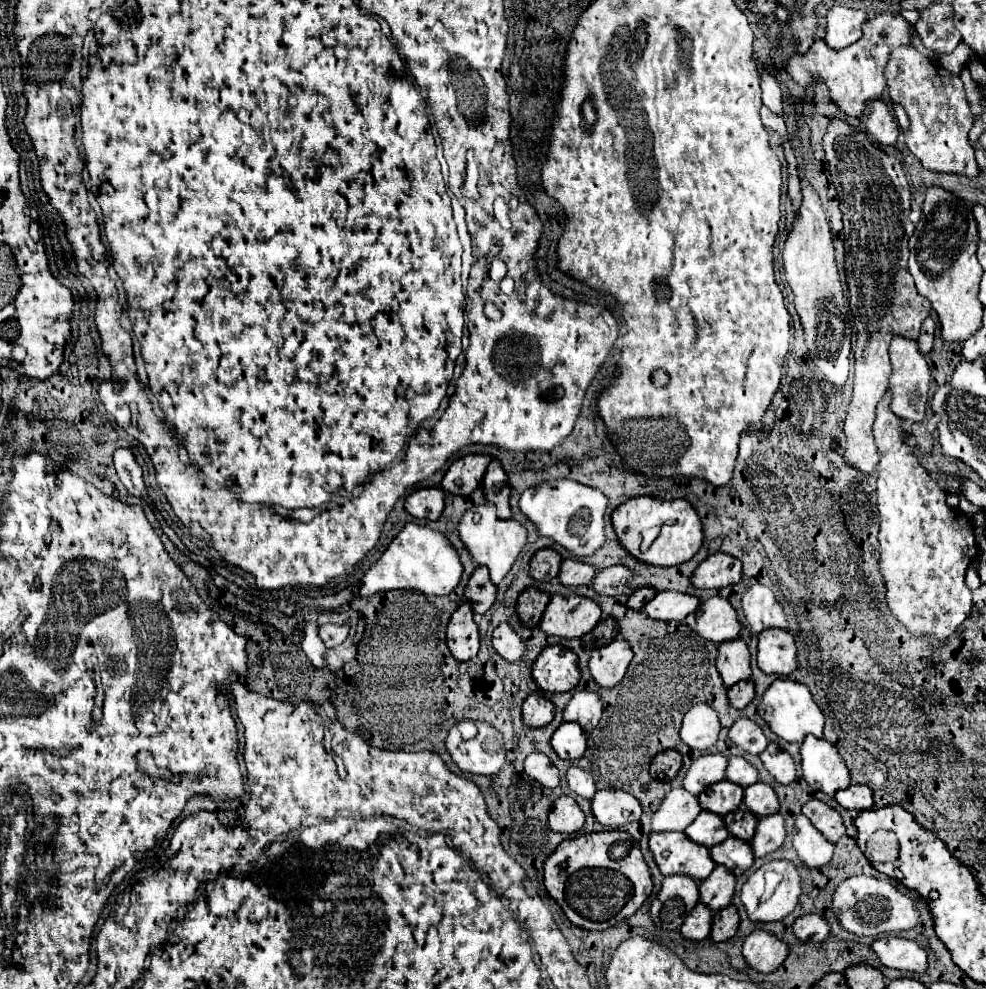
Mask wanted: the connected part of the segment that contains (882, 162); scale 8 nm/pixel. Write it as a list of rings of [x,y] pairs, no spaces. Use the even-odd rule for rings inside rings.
[[[846,115],[828,117],[828,129],[822,137],[822,149],[826,153],[828,171],[832,185],[836,187],[836,199],[840,203],[842,221],[844,221],[844,247],[846,247],[846,281],[850,287],[850,311],[854,315],[854,335],[856,343],[852,345],[856,371],[854,371],[854,395],[848,407],[844,431],[846,431],[846,461],[860,469],[862,473],[872,473],[878,465],[878,447],[874,443],[872,425],[876,419],[876,405],[882,395],[888,391],[888,379],[892,373],[892,363],[888,355],[892,335],[906,335],[918,339],[924,319],[930,315],[930,301],[918,295],[914,279],[908,273],[908,239],[914,235],[914,225],[908,219],[910,213],[910,187],[908,177],[902,169],[902,161],[896,155],[884,153],[876,143],[868,139],[868,133],[862,125],[850,125]]]

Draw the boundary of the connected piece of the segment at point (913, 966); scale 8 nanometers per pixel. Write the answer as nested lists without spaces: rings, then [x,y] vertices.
[[[898,935],[876,937],[872,949],[880,957],[880,961],[892,969],[922,973],[928,967],[926,951],[916,941],[908,941]]]

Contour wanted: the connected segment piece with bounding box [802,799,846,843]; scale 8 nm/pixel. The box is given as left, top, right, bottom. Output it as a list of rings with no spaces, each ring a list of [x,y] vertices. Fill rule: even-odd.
[[[810,799],[802,807],[802,813],[806,813],[806,817],[814,823],[814,827],[822,831],[822,835],[826,835],[826,839],[834,839],[834,843],[846,833],[842,815],[820,799]]]

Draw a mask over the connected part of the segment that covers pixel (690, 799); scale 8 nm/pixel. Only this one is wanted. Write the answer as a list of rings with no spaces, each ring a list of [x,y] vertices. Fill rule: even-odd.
[[[674,787],[652,817],[652,831],[684,831],[702,811],[696,795],[684,787]]]

